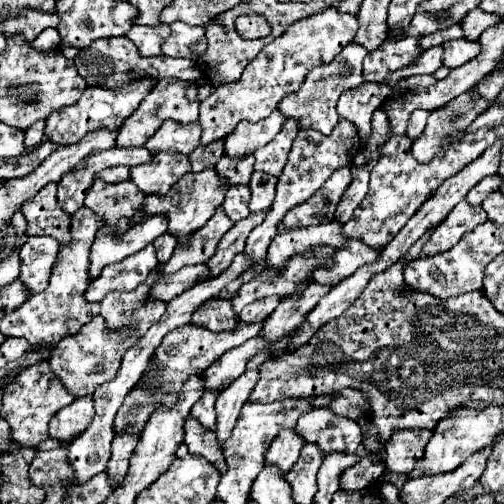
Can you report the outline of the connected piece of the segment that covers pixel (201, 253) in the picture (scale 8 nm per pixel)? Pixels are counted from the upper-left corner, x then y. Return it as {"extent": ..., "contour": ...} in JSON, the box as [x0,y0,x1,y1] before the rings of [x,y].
{"extent":[158,208,234,274],"contour":[[[218,208],[216,214],[212,216],[212,220],[208,220],[208,224],[204,224],[204,228],[200,228],[200,232],[196,232],[196,236],[192,236],[192,244],[188,244],[188,248],[176,248],[172,254],[172,260],[162,264],[162,268],[158,268],[158,270],[162,274],[174,274],[182,266],[204,264],[216,252],[220,238],[232,226],[234,226],[234,222],[224,214],[222,208]]]}

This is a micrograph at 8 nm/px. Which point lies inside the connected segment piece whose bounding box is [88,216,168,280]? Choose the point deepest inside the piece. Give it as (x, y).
(109, 247)

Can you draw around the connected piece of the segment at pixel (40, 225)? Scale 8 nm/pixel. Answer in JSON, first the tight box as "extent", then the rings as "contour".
{"extent":[22,182,72,246],"contour":[[[56,182],[46,184],[36,196],[26,200],[22,204],[22,214],[28,222],[26,236],[52,236],[60,242],[60,246],[72,242],[72,216],[58,206]]]}

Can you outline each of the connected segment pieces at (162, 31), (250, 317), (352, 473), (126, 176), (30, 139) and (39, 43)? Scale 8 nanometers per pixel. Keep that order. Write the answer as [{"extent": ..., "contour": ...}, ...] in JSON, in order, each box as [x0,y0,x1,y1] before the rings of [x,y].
[{"extent":[126,24,170,56],"contour":[[[134,24],[126,36],[138,46],[142,56],[158,56],[160,46],[164,44],[164,38],[168,38],[168,34],[170,34],[168,24],[158,24],[152,28]]]},{"extent":[240,296,278,324],"contour":[[[268,296],[268,298],[262,298],[262,300],[256,300],[252,302],[250,306],[246,306],[242,312],[240,312],[240,322],[246,322],[246,324],[254,324],[254,322],[264,322],[272,312],[274,308],[278,306],[278,298],[276,296]]]},{"extent":[340,456,384,492],"contour":[[[364,456],[358,464],[344,470],[340,478],[340,488],[356,492],[368,488],[368,484],[374,484],[382,474],[384,474],[384,464],[380,464],[376,456]]]},{"extent":[98,166,130,182],"contour":[[[124,166],[106,168],[104,172],[100,172],[98,178],[108,180],[108,182],[124,182],[124,180],[130,180],[130,168],[124,168]]]},{"extent":[24,120,46,148],"contour":[[[40,120],[40,122],[32,124],[32,128],[26,130],[26,140],[24,140],[26,148],[32,148],[32,146],[42,144],[42,140],[44,140],[44,126],[46,126],[44,120]]]},{"extent":[32,28,60,48],"contour":[[[48,28],[48,30],[44,30],[38,38],[36,38],[36,44],[32,44],[34,48],[58,48],[58,44],[60,44],[60,36],[58,36],[58,30],[54,30],[54,28]]]}]

